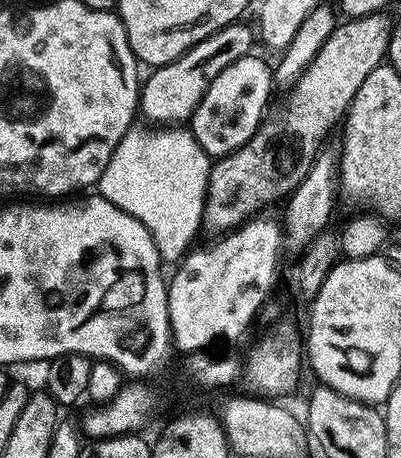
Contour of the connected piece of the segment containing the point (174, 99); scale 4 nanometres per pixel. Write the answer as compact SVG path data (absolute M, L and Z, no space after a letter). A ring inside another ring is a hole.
M237 22L234 24L227 24L222 30L218 30L214 34L210 34L204 39L202 42L198 42L193 48L190 50L186 50L181 56L178 57L174 62L170 62L169 64L161 64L159 67L155 69L156 72L152 77L145 79L143 81L141 90L140 90L140 98L138 101L138 112L141 117L145 116L147 123L152 126L180 126L185 122L191 121L192 115L194 114L194 110L198 106L198 102L202 102L202 94L206 94L206 90L210 86L210 82L214 82L214 78L218 78L218 74L222 74L222 70L226 70L226 66L230 66L230 62L238 62L238 58L242 58L243 56L249 55L253 51L252 48L252 34L254 38L254 32L247 28L244 25L244 22Z

